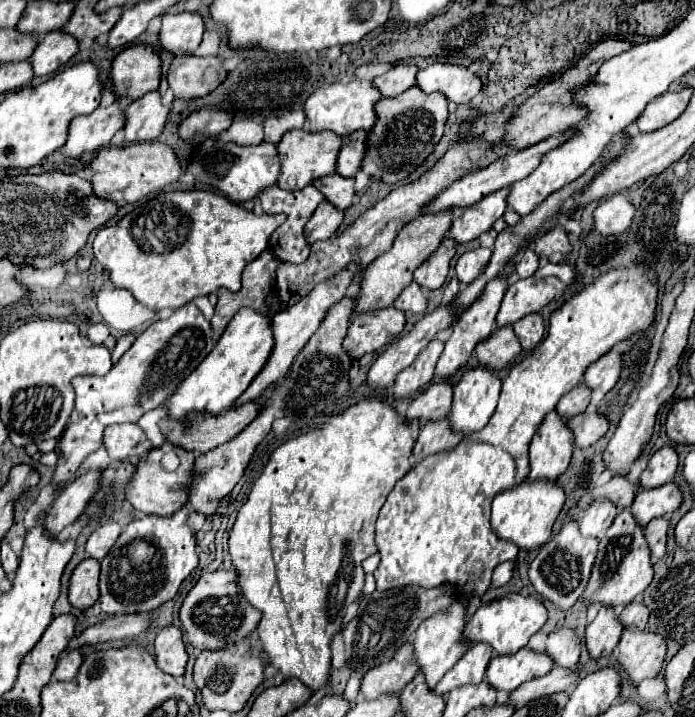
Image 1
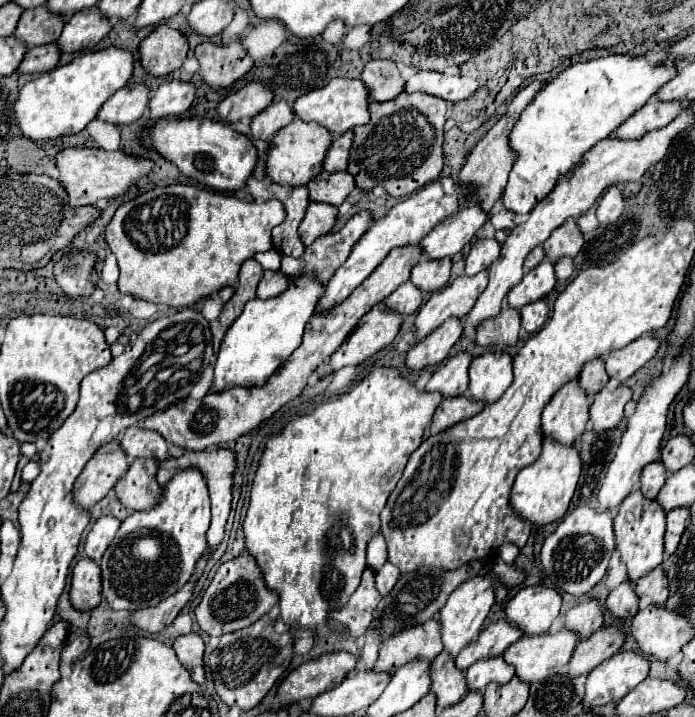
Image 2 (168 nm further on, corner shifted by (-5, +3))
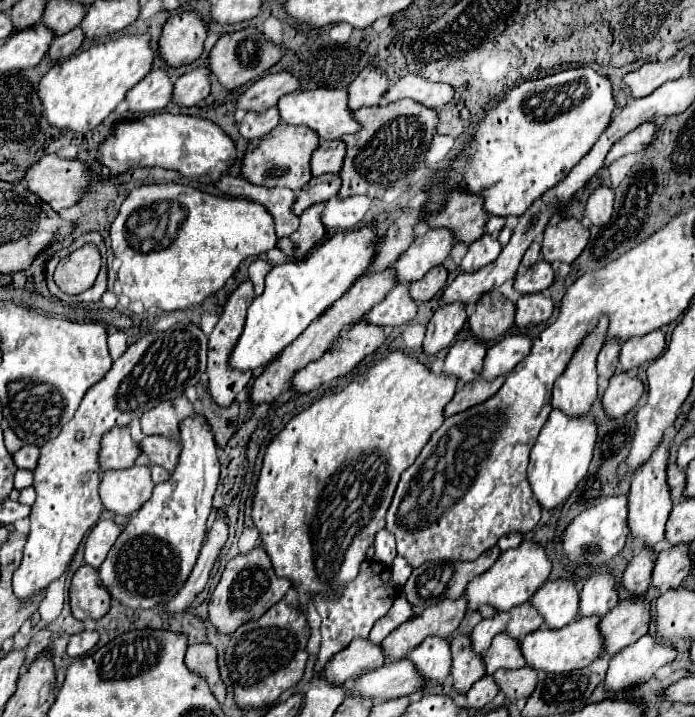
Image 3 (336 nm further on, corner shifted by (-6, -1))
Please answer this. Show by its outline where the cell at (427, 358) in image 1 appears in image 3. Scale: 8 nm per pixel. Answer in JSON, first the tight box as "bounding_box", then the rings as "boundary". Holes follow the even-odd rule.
{"bounding_box":[424,302,468,354],"boundary":[[[452,302],[452,306],[444,306],[444,310],[436,310],[432,320],[428,322],[428,332],[424,338],[424,352],[434,354],[446,348],[454,336],[464,326],[468,314],[464,302]]]}

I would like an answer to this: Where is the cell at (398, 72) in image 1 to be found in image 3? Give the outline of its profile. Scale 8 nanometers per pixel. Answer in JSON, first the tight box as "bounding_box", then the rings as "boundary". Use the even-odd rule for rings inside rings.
{"bounding_box":[348,66,388,112],"boundary":[[[366,66],[348,86],[348,108],[354,112],[362,106],[376,106],[388,90],[388,78],[382,70]]]}

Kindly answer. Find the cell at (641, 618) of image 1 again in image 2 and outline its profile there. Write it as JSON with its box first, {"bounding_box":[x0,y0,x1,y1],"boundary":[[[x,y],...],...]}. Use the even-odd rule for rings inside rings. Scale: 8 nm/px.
{"bounding_box":[635,568,667,606],"boundary":[[[655,568],[653,572],[645,574],[637,586],[635,586],[635,594],[641,598],[641,600],[651,600],[653,606],[663,606],[665,600],[667,600],[667,580],[665,580],[665,574],[659,568]]]}

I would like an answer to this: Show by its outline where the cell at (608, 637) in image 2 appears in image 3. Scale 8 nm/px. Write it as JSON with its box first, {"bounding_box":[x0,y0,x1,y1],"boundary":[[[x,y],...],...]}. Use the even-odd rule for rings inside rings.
{"bounding_box":[600,598,652,656],"boundary":[[[628,598],[618,602],[600,622],[606,654],[614,656],[622,648],[630,646],[632,642],[648,634],[650,622],[652,622],[652,606],[648,600]]]}

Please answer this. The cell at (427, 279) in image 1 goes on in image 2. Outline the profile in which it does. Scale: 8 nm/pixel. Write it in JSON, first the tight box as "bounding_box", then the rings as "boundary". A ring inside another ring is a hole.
{"bounding_box":[411,258,451,292],"boundary":[[[443,258],[439,262],[421,260],[411,270],[411,282],[415,282],[415,286],[419,286],[423,292],[435,292],[447,286],[449,270],[451,270],[451,258]]]}

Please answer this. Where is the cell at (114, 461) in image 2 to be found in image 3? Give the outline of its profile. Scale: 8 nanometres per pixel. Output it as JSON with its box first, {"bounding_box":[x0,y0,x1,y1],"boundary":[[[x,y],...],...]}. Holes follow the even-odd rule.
{"bounding_box":[100,426,140,472],"boundary":[[[116,426],[108,430],[108,434],[104,434],[100,450],[102,472],[130,468],[138,456],[140,456],[140,446],[132,440],[128,426]]]}

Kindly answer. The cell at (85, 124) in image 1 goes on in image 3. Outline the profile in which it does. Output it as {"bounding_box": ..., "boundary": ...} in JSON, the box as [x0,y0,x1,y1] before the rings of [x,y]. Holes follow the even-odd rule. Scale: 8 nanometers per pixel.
{"bounding_box":[126,70,174,116],"boundary":[[[152,70],[142,82],[138,82],[128,94],[126,104],[134,116],[160,112],[172,98],[174,84],[166,70]]]}

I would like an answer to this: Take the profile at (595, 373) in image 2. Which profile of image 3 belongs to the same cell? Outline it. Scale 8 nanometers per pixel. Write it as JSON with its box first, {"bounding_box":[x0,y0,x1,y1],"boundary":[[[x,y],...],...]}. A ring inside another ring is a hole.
{"bounding_box":[598,338,620,380],"boundary":[[[608,338],[598,354],[598,376],[602,380],[610,380],[618,370],[618,364],[620,364],[618,354],[620,354],[618,338]]]}

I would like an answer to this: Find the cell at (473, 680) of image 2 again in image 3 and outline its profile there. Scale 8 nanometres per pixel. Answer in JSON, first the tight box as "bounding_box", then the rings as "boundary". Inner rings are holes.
{"bounding_box":[484,634,526,674],"boundary":[[[496,634],[490,650],[484,654],[484,662],[488,668],[486,674],[494,674],[498,668],[514,670],[526,664],[524,656],[520,654],[520,642],[508,638],[508,634]]]}

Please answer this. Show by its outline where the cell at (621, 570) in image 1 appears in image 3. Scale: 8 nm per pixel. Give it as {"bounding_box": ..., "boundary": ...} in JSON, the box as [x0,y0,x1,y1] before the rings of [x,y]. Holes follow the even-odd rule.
{"bounding_box":[628,440,672,548],"boundary":[[[662,440],[662,444],[652,452],[648,462],[640,466],[640,470],[632,476],[632,488],[628,492],[628,524],[630,524],[630,536],[634,540],[644,540],[644,546],[654,548],[658,540],[664,538],[664,526],[668,520],[668,514],[672,510],[670,490],[666,482],[666,466],[670,460],[668,442]]]}

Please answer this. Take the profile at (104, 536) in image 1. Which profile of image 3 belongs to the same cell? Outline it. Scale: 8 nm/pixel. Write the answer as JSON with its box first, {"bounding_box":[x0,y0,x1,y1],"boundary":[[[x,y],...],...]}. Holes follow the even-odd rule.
{"bounding_box":[84,520,120,568],"boundary":[[[100,520],[92,532],[86,538],[84,544],[84,560],[88,566],[100,568],[100,564],[104,562],[108,550],[112,548],[112,544],[116,542],[116,538],[120,536],[120,526],[116,526],[112,520]]]}

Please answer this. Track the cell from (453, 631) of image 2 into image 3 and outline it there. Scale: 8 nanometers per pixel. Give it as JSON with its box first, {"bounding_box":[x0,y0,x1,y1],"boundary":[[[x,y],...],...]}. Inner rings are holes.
{"bounding_box":[464,540,552,610],"boundary":[[[524,540],[518,548],[510,548],[506,552],[500,554],[500,558],[496,560],[496,564],[482,576],[474,578],[464,596],[468,600],[468,608],[470,610],[478,610],[480,604],[490,604],[496,606],[498,610],[510,610],[512,606],[518,606],[522,602],[528,602],[532,598],[532,594],[548,580],[552,572],[552,562],[546,554],[546,548],[538,542],[532,540]]]}

